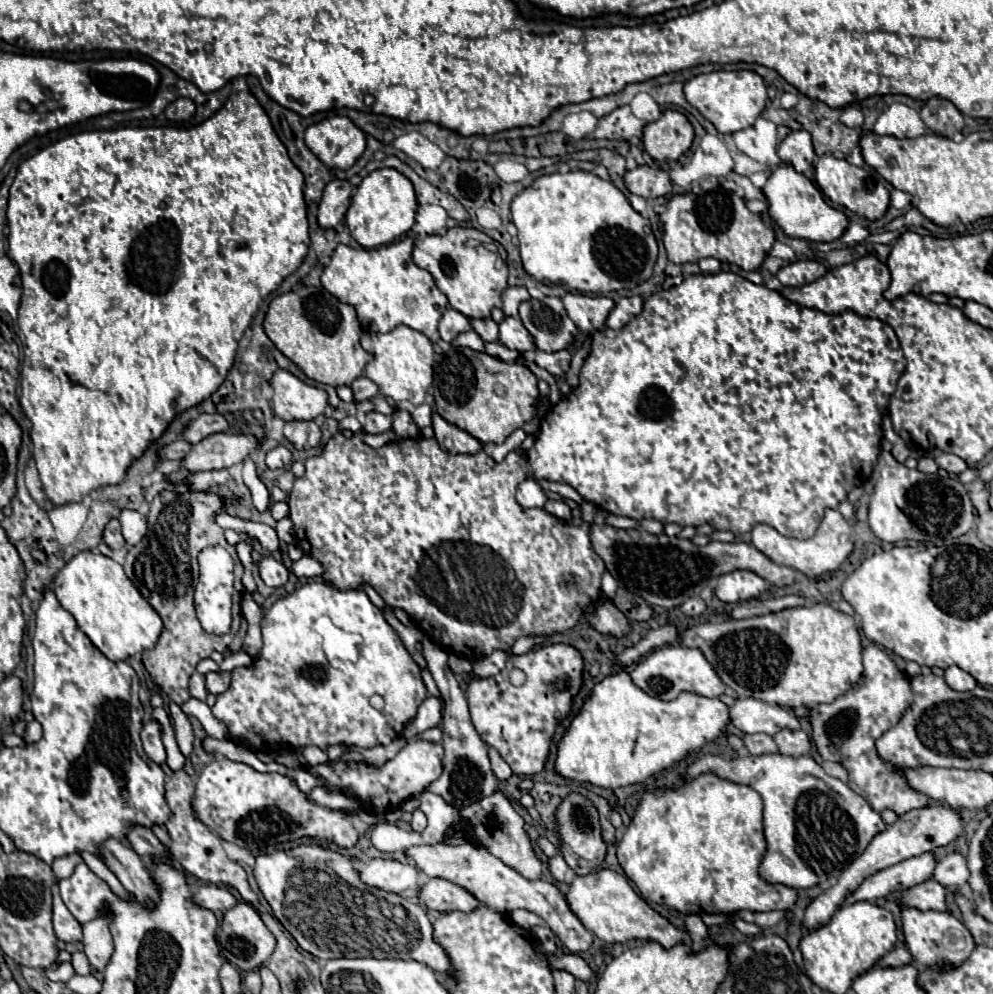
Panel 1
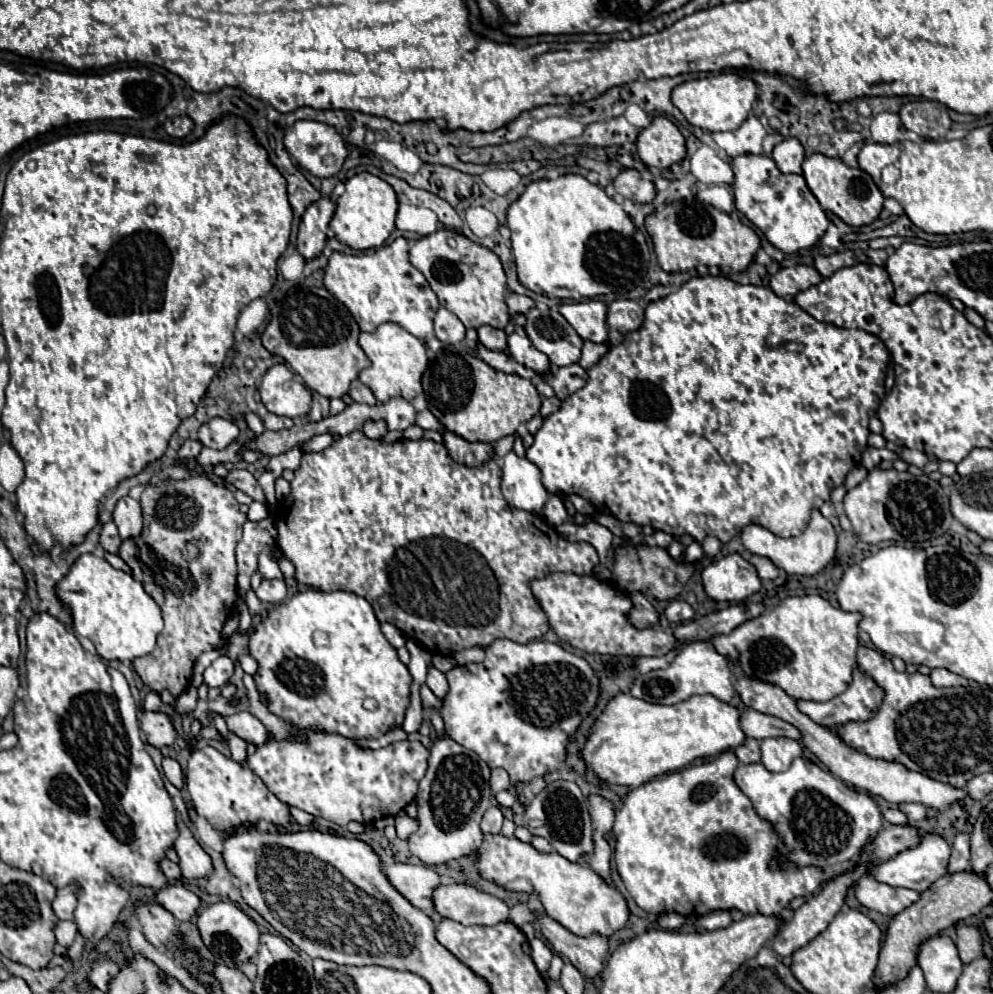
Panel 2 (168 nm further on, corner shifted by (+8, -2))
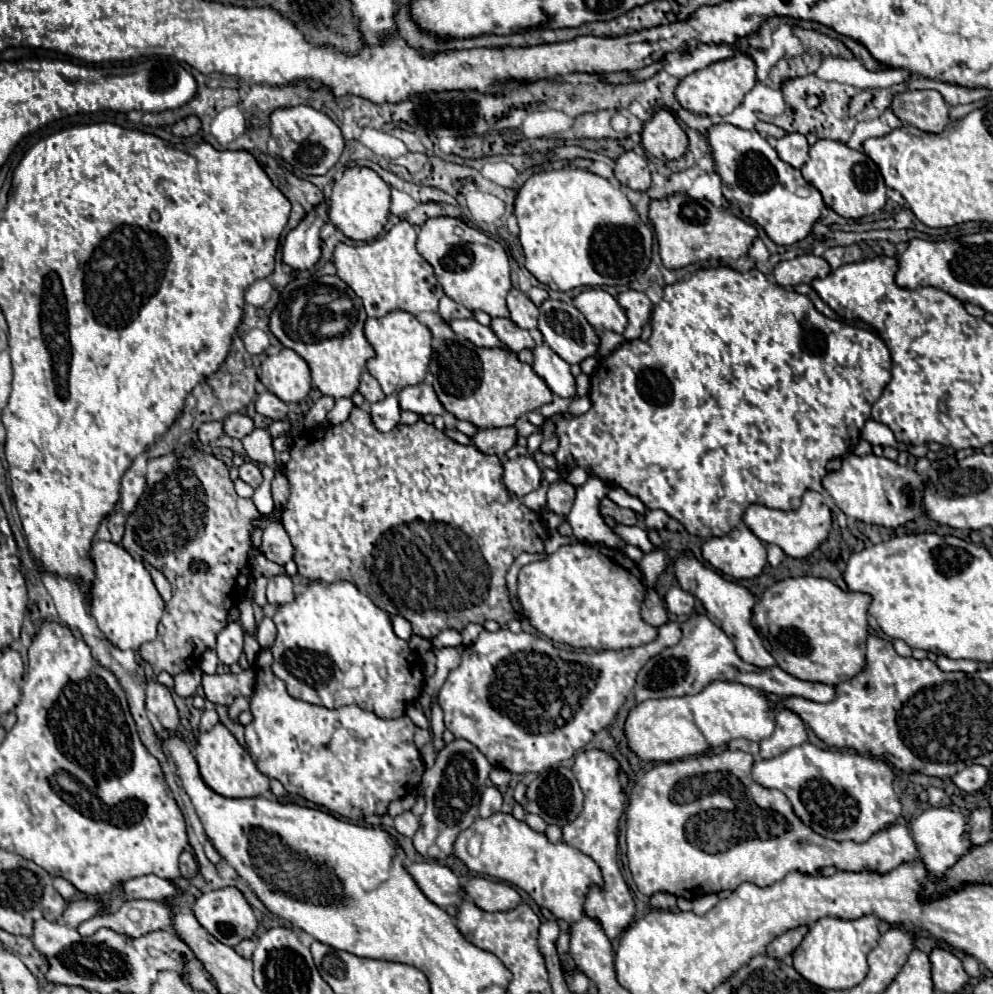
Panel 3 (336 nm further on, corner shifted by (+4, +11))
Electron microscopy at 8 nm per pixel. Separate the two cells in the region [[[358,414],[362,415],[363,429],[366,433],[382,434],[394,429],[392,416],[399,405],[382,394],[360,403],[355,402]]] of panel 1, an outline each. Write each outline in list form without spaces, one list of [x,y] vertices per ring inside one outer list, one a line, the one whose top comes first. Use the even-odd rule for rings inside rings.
[[[382,394],[360,403],[355,402],[355,406],[357,406],[357,412],[360,415],[365,415],[367,411],[379,411],[379,413],[388,416],[393,416],[395,410],[399,407],[393,400],[389,400],[389,398],[382,396]]]
[[[367,411],[361,417],[363,429],[366,433],[382,434],[394,429],[392,416],[384,415],[379,411]]]

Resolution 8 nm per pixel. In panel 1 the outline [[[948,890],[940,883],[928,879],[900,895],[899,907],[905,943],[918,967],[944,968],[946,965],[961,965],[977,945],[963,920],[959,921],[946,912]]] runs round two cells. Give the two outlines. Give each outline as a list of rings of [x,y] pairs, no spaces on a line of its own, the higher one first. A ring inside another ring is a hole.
[[[928,879],[928,881],[915,885],[902,893],[900,903],[916,907],[920,911],[946,911],[948,890],[940,883]]]
[[[899,904],[902,913],[902,926],[906,945],[910,953],[917,961],[918,967],[939,967],[946,965],[961,965],[970,956],[976,942],[970,930],[966,928],[963,920],[959,921],[956,917],[946,911],[920,911],[916,907]]]

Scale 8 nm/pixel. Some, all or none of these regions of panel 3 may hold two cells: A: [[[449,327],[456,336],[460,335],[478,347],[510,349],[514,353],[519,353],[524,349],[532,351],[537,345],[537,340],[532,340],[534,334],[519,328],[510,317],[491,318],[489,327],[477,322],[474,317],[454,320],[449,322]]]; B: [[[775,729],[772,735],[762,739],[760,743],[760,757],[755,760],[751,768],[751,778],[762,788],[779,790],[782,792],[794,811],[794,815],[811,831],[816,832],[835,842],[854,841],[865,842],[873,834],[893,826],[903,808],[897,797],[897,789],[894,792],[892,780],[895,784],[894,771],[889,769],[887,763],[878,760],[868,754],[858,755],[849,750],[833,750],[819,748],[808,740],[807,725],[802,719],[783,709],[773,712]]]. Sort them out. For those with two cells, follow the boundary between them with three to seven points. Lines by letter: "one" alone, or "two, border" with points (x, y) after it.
A: two, border (489, 327), (498, 338), (507, 348)
B: two, border (807, 741), (790, 747), (780, 755), (761, 759)

